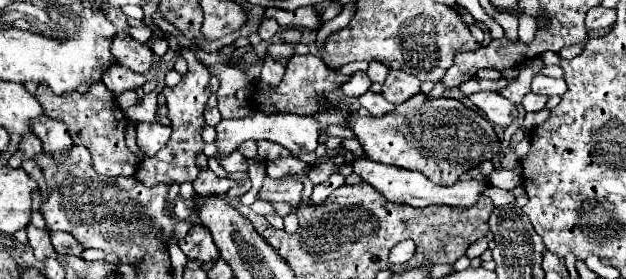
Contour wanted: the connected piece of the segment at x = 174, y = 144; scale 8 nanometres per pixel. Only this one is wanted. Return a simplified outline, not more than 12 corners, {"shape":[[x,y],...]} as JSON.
{"shape":[[181,52],[187,74],[163,88],[171,140],[145,156],[145,186],[193,182],[207,98],[219,82]]}

